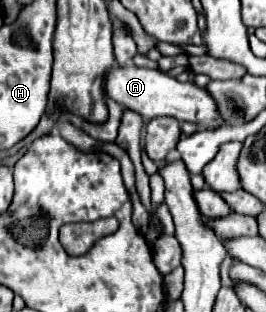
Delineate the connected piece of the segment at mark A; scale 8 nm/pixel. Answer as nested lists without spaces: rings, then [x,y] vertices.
[[[115,65],[107,73],[105,91],[119,105],[123,105],[125,109],[137,111],[145,119],[167,115],[167,117],[175,117],[177,121],[195,123],[197,127],[203,127],[203,129],[217,129],[217,127],[221,127],[221,123],[225,123],[225,119],[221,117],[213,97],[207,93],[207,89],[201,89],[201,87],[193,85],[191,81],[179,83],[177,79],[173,79],[165,73],[153,71],[153,69],[147,69],[147,67],[135,67],[135,65],[117,67]]]

